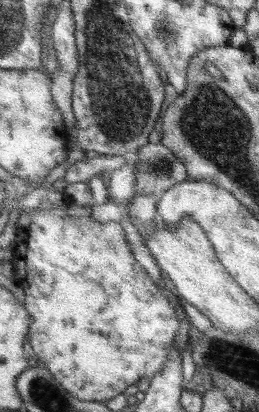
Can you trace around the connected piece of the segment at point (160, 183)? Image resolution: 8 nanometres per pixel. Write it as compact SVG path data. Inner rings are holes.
M162 142L140 147L134 153L135 196L161 198L167 189L184 181L186 167Z

